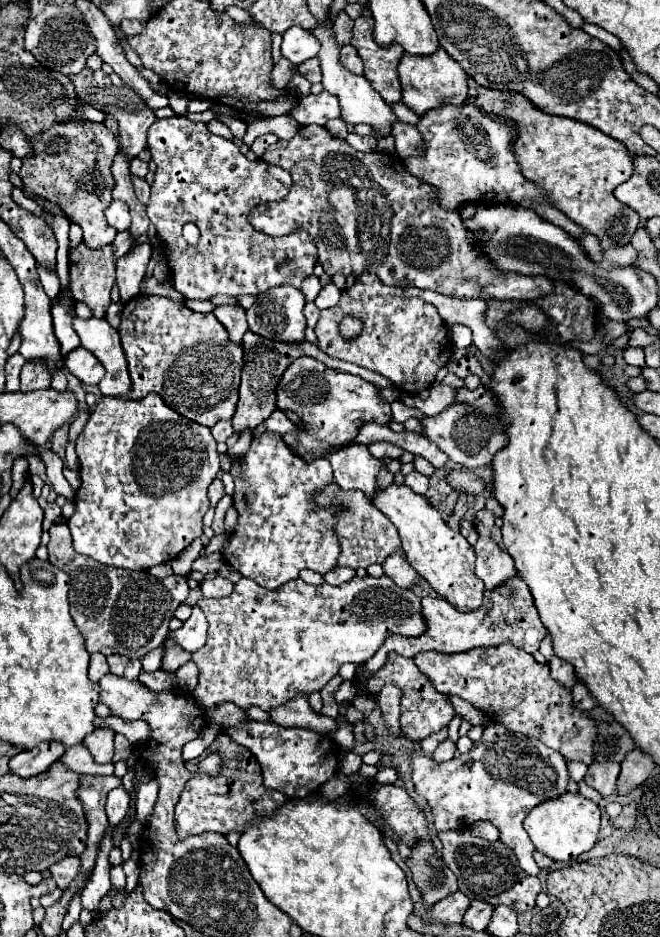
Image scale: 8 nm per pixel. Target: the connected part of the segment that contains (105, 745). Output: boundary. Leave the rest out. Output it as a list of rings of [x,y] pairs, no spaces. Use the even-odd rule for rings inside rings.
[[[96,728],[96,730],[84,740],[84,744],[88,746],[92,758],[94,758],[98,764],[112,762],[112,756],[114,756],[114,746],[112,746],[114,734],[116,734],[116,732],[114,732],[112,728]]]

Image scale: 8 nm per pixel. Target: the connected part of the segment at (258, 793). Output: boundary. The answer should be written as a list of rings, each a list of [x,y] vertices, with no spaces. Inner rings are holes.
[[[218,734],[218,738],[212,742],[209,749],[205,750],[197,759],[185,762],[185,767],[192,772],[194,778],[186,784],[180,802],[176,804],[176,830],[178,838],[186,840],[188,836],[202,834],[202,832],[220,832],[220,834],[230,834],[230,832],[244,832],[246,824],[258,824],[264,818],[270,818],[274,810],[284,806],[290,798],[284,796],[284,792],[270,790],[262,784],[262,774],[260,774],[260,764],[254,760],[252,752],[246,750],[244,746],[236,744],[230,740],[226,734]],[[218,752],[224,756],[224,768],[232,768],[232,772],[224,772],[218,778],[210,776],[198,776],[197,765],[200,760],[206,758],[209,753]]]

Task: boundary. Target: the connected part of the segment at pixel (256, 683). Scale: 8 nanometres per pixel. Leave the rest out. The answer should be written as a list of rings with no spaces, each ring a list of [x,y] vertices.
[[[242,576],[234,584],[234,592],[228,598],[200,598],[198,606],[204,610],[210,624],[208,642],[192,654],[192,662],[200,670],[198,686],[192,690],[192,698],[202,708],[234,702],[240,708],[258,706],[268,712],[298,694],[322,690],[326,682],[338,674],[342,664],[368,662],[390,634],[420,636],[426,630],[424,618],[420,616],[420,596],[412,590],[398,588],[388,576],[356,576],[342,586],[330,586],[326,582],[312,586],[296,578],[276,588],[276,592],[268,592],[268,588],[260,588],[254,580]]]

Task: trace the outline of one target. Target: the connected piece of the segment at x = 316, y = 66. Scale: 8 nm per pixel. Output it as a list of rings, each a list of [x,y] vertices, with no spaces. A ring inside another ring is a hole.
[[[310,58],[310,60],[302,62],[302,64],[298,66],[298,72],[300,72],[306,80],[310,80],[312,84],[314,84],[314,82],[320,82],[320,78],[322,78],[322,74],[320,74],[320,62],[318,62],[316,58]]]

